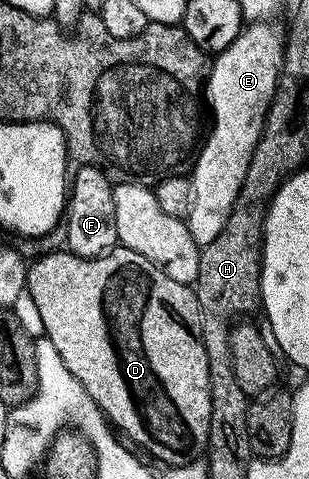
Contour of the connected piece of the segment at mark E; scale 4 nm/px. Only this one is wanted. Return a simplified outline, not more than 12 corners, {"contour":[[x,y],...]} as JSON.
{"contour":[[248,24],[217,54],[215,122],[185,219],[213,243],[237,203],[275,97],[285,37]]}

